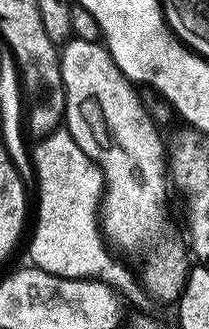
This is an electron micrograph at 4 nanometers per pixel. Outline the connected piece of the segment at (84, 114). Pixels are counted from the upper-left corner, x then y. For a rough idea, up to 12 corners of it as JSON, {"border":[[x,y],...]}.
{"border":[[99,41],[59,56],[63,121],[104,177],[107,245],[157,303],[190,258],[166,142]]}

